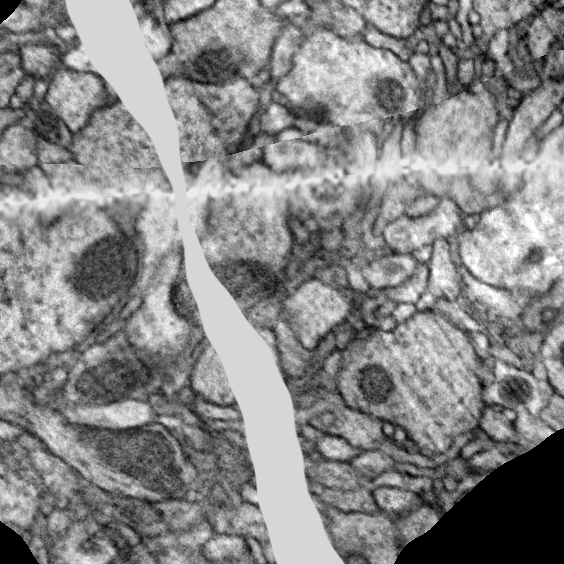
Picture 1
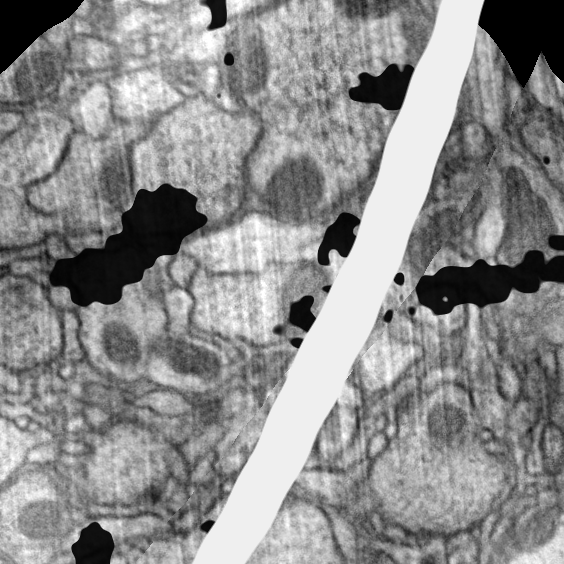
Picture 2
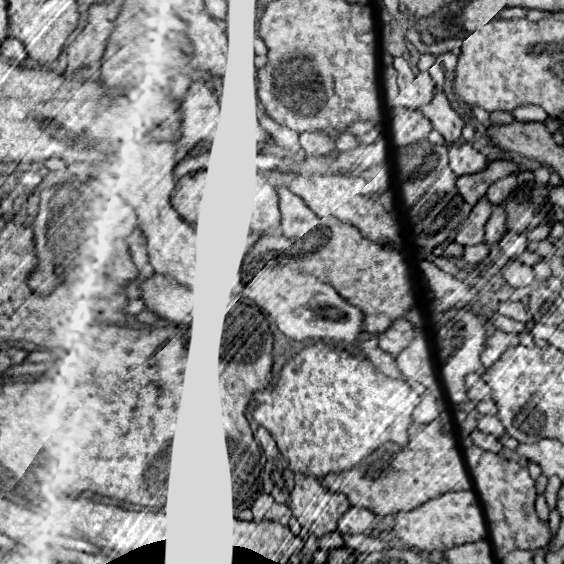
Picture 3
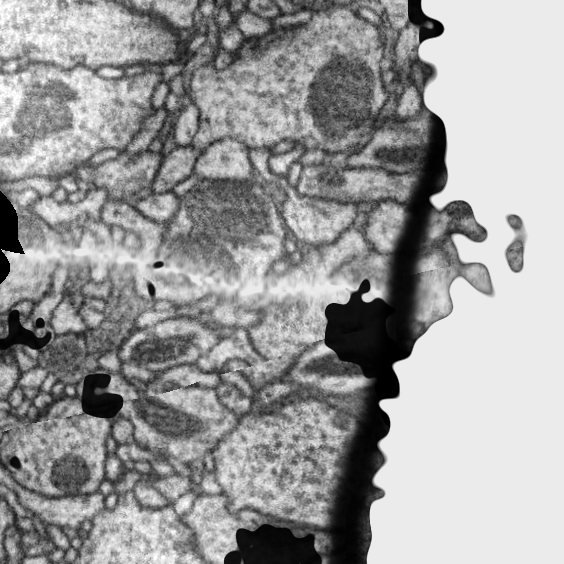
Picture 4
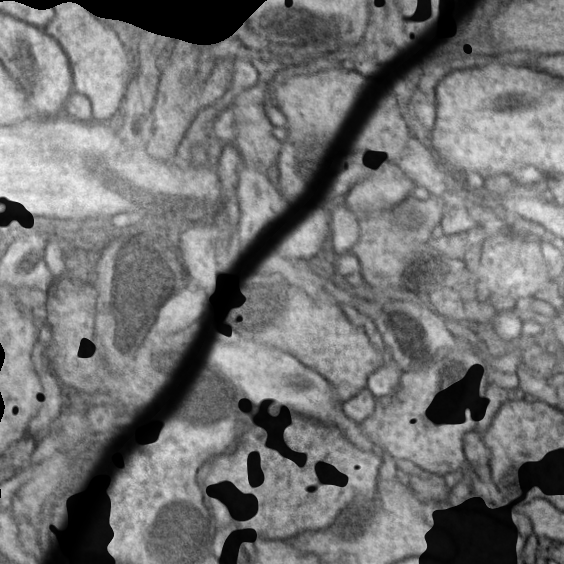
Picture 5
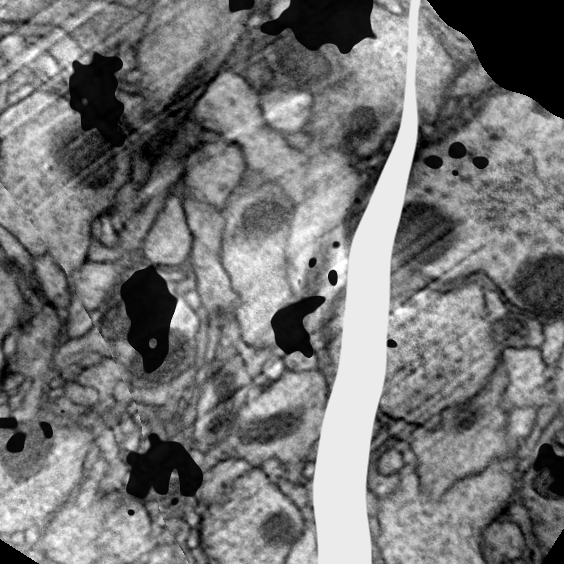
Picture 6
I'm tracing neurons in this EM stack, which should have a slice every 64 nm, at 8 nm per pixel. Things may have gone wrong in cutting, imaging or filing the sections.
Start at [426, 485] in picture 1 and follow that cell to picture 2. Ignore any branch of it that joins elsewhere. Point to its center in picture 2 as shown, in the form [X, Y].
[534, 465]

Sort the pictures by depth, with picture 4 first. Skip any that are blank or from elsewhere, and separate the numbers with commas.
4, 6, 3, 5, 2, 1

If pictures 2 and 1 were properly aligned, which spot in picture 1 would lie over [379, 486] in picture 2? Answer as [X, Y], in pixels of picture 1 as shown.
[440, 323]

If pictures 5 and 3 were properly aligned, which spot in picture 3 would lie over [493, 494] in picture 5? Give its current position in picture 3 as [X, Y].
[501, 434]

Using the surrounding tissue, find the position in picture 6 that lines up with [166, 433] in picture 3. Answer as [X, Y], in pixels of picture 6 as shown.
[522, 254]

